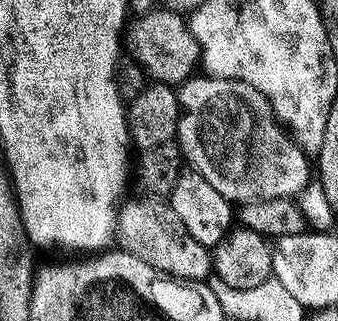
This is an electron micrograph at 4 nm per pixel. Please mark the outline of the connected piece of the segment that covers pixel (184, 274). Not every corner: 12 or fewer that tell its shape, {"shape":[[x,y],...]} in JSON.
{"shape":[[162,199],[119,210],[119,248],[156,272],[187,283],[212,273]]}

